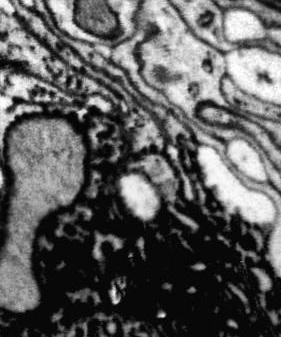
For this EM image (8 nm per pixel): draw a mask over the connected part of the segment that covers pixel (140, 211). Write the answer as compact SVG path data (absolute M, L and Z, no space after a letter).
M124 170L116 176L116 196L126 216L148 224L158 218L164 208L162 188L152 184L144 172Z

